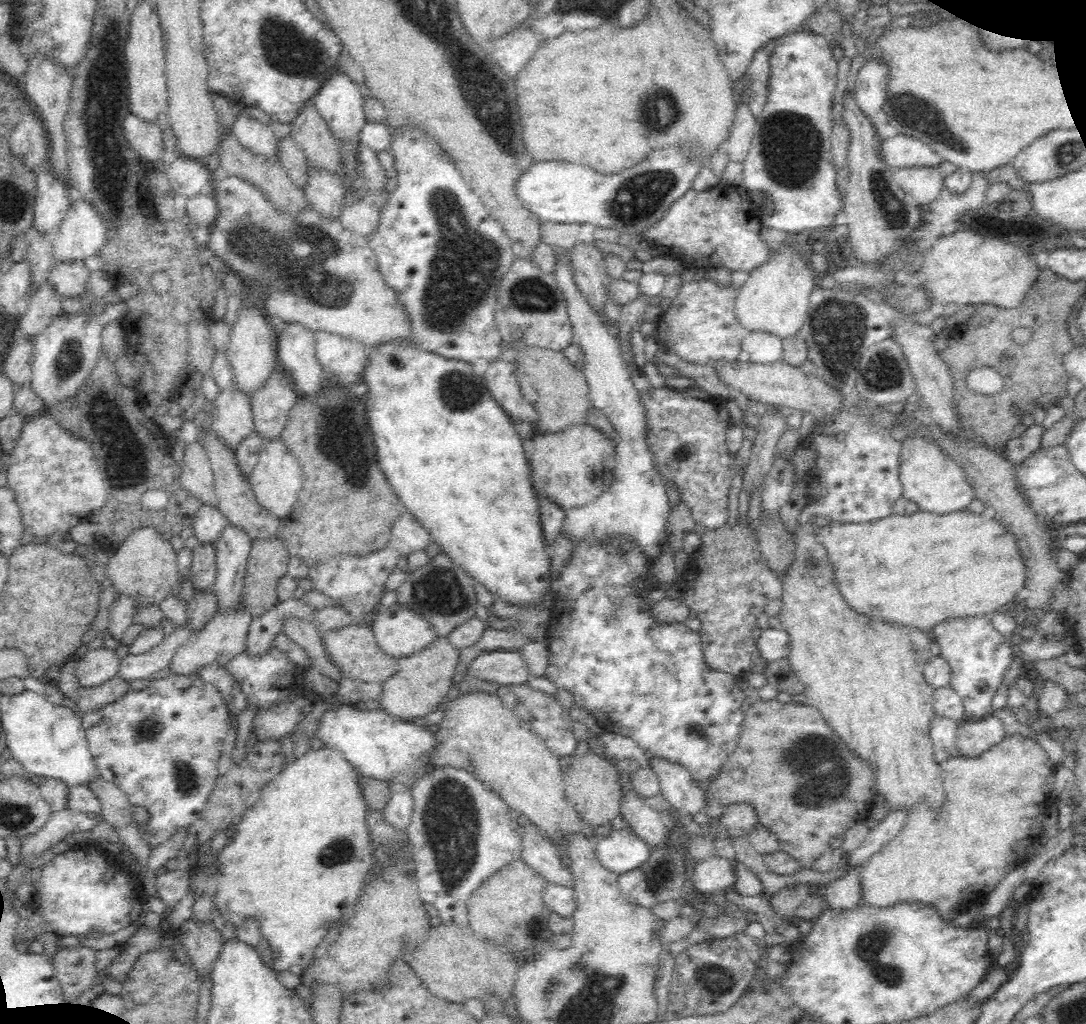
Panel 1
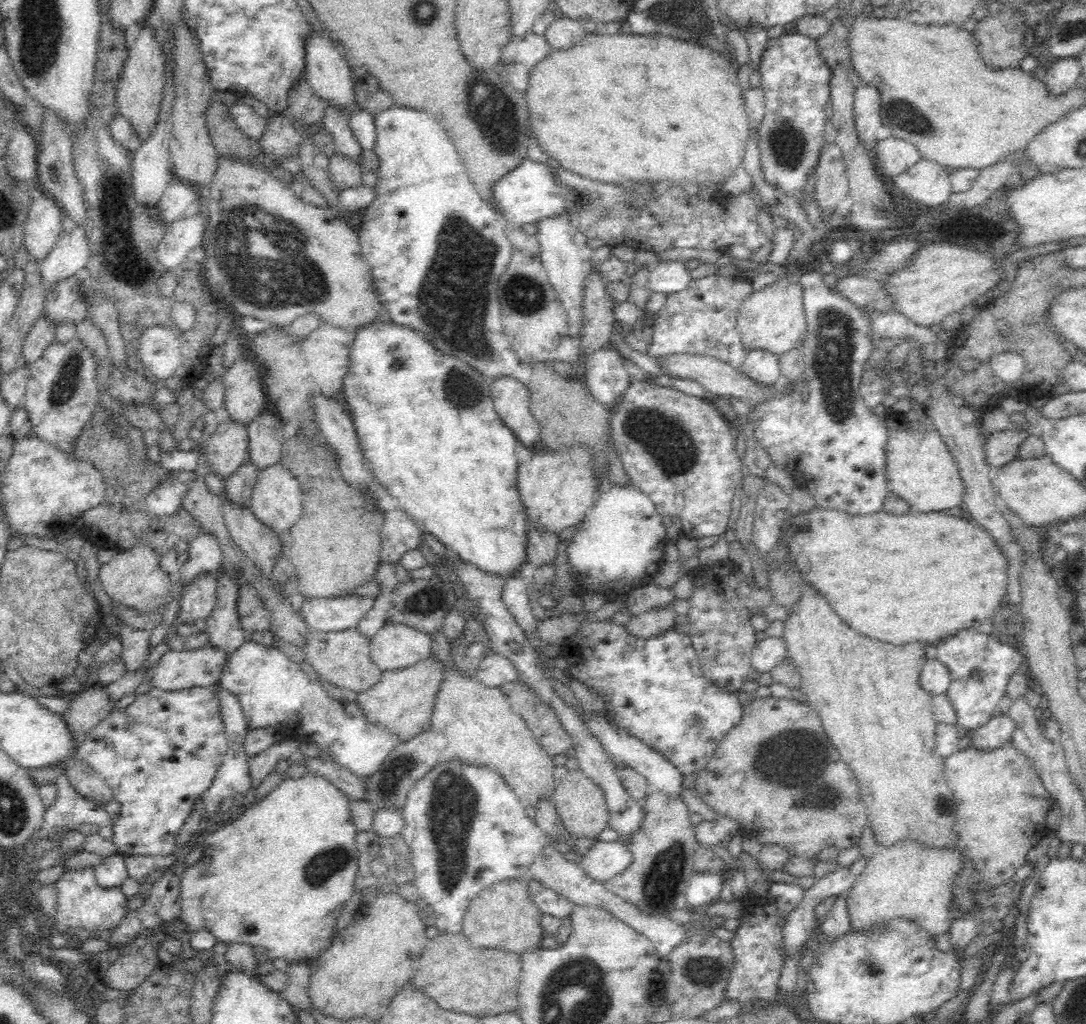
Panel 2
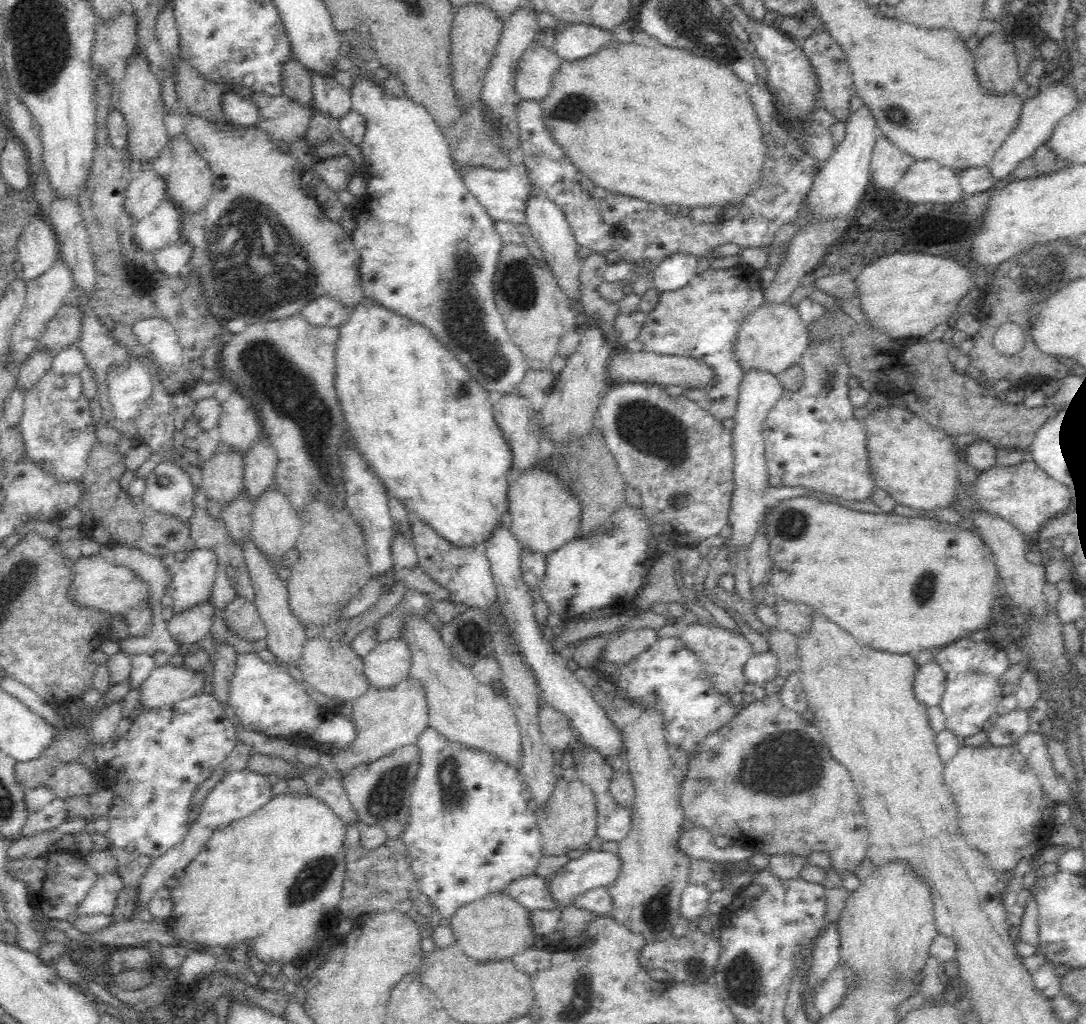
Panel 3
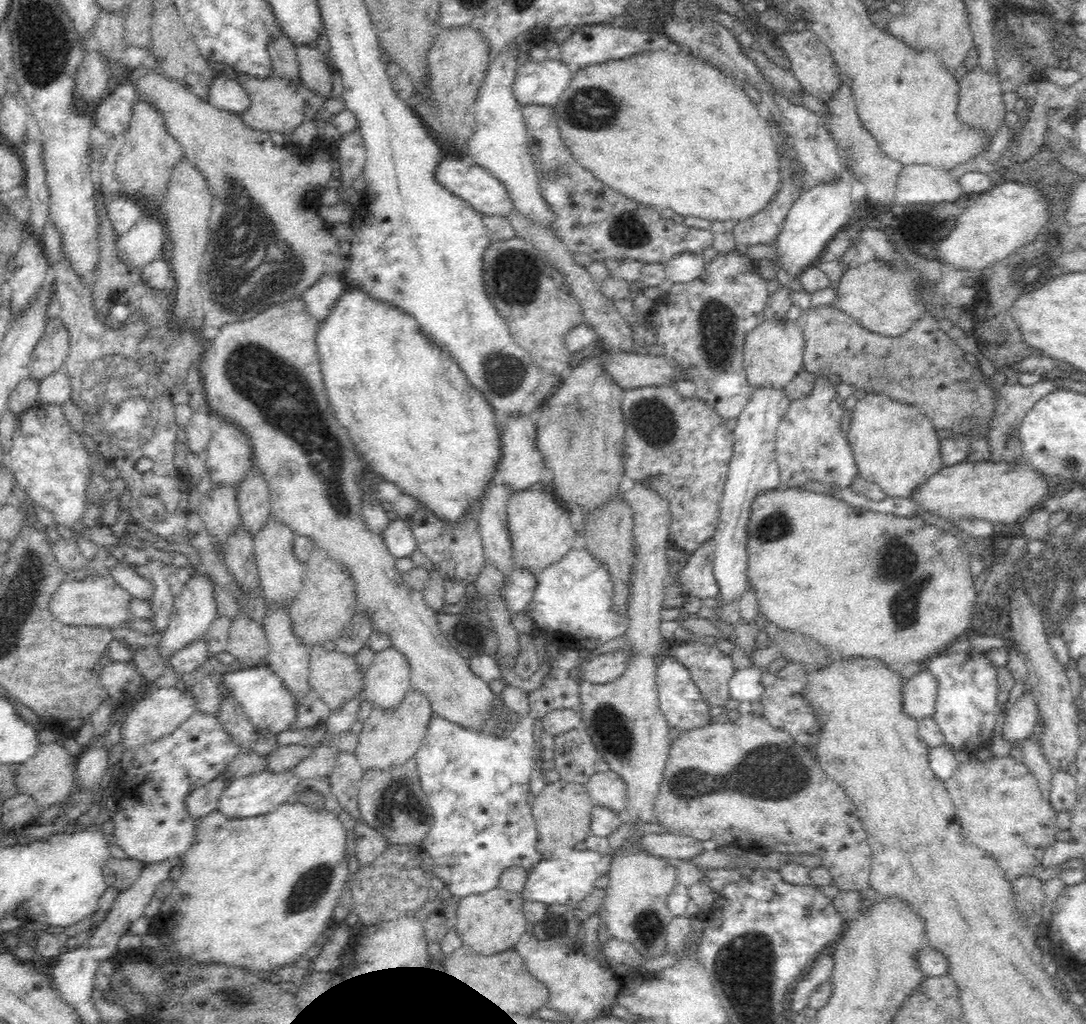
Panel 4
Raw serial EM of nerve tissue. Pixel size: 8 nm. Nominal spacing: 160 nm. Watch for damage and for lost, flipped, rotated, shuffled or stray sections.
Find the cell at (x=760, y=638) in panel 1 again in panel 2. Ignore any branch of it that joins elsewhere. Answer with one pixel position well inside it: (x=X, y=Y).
(x=771, y=654)

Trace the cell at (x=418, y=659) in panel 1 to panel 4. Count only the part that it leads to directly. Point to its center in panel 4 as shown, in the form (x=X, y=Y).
(x=391, y=736)

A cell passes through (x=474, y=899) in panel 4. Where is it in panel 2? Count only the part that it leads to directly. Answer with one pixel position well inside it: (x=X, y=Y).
(x=503, y=916)

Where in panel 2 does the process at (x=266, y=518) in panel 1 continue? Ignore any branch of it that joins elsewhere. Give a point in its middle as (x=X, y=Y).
(x=261, y=543)

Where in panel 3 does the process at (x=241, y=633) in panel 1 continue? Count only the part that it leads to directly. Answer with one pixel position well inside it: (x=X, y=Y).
(x=167, y=684)

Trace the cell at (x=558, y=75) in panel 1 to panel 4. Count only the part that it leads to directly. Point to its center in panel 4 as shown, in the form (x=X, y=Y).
(x=674, y=134)

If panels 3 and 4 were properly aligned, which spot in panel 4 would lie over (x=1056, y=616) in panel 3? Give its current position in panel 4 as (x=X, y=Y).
(x=1048, y=615)

